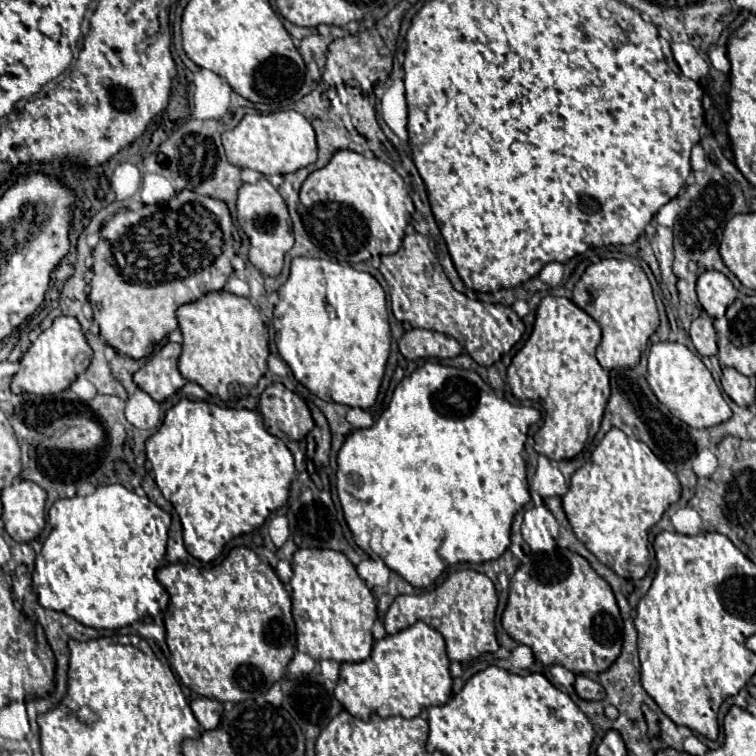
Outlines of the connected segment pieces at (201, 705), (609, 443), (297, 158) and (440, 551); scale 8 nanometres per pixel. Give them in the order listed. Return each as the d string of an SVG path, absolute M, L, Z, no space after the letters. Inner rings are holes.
M194 699L190 703L192 711L194 711L194 717L198 719L198 723L204 727L204 729L216 729L218 723L220 723L220 715L222 715L222 703L216 701L216 699Z
M610 429L598 447L592 451L592 457L586 465L582 465L570 479L570 489L562 497L562 507L566 511L568 523L574 535L594 553L600 563L610 567L622 579L642 579L648 573L648 531L652 525L660 521L664 511L680 499L680 481L672 471L668 471L666 463L658 459L650 447L620 429Z
M274 111L268 115L244 115L242 121L222 135L226 157L232 165L254 169L264 175L294 173L316 161L316 135L298 111Z
M424 363L420 369L416 369L412 375L404 377L398 387L394 389L390 405L384 409L380 419L368 427L368 429L358 429L348 435L344 441L340 453L338 453L338 471L336 471L336 489L340 497L340 505L344 511L344 519L354 535L356 545L367 554L372 550L368 547L372 537L374 527L380 527L384 537L382 537L382 547L386 549L384 563L404 577L412 587L430 587L432 581L436 581L442 571L450 565L456 563L484 563L484 561L494 561L498 559L510 545L510 525L514 515L530 501L528 493L528 481L526 481L526 463L522 457L524 451L524 441L528 427L540 419L540 411L534 407L524 407L524 405L512 405L506 399L500 399L494 395L494 391L482 381L482 377L474 371L466 369L456 369L456 367L446 367L440 363Z

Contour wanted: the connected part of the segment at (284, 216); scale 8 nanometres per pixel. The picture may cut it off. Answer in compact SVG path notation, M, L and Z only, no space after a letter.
M264 175L256 183L244 183L238 189L236 209L238 209L238 217L236 217L238 227L250 239L248 261L264 275L270 275L270 277L280 275L282 265L284 265L284 255L294 245L294 237L292 237L292 223L290 223L288 207L284 199L280 197L278 189Z

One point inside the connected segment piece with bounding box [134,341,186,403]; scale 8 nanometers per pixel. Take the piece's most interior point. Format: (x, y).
(160, 377)

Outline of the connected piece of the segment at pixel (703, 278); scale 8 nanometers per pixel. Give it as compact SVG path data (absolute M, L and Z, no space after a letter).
M718 271L700 273L696 283L696 293L704 311L713 318L724 315L728 305L732 305L734 299L738 297L738 291L734 289L732 281Z

